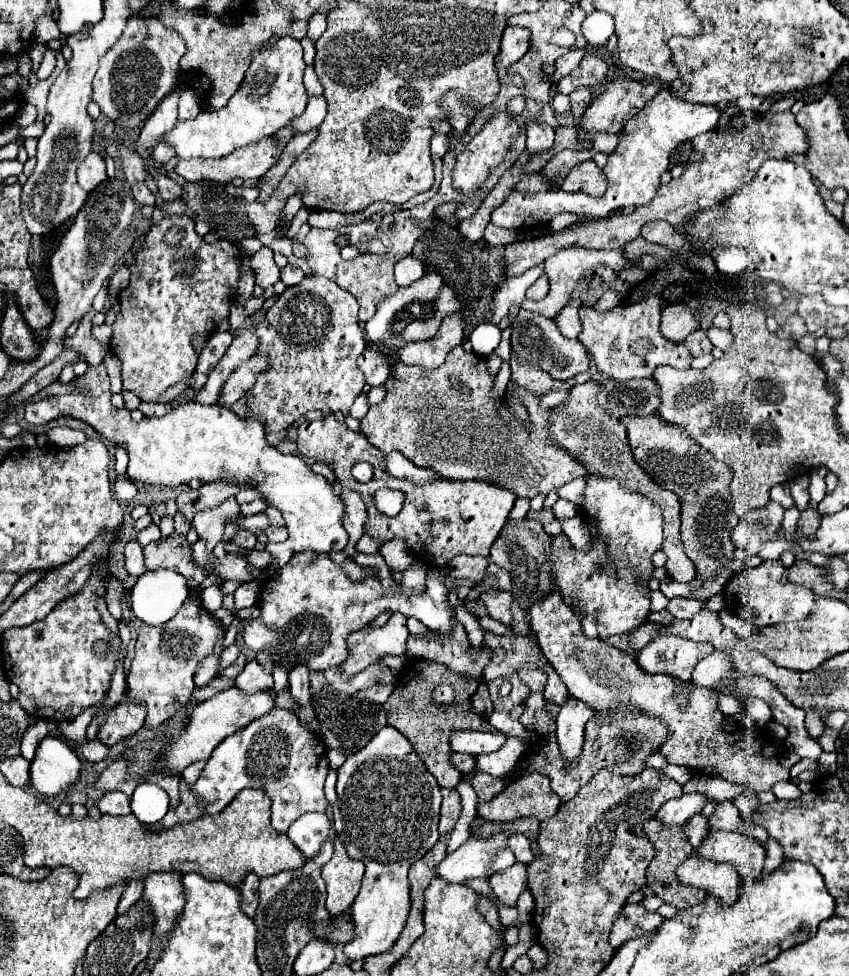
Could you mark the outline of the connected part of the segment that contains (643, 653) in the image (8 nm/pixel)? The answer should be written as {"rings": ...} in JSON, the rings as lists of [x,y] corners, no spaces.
{"rings":[[[659,635],[639,651],[637,663],[647,673],[665,673],[683,681],[691,681],[695,665],[713,653],[709,643],[695,643],[679,635]]]}

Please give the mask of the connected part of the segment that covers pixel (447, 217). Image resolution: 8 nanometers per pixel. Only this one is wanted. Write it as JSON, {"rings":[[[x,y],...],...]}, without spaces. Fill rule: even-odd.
{"rings":[[[443,203],[441,207],[437,207],[435,215],[437,215],[437,219],[445,221],[447,225],[453,225],[453,227],[457,227],[457,221],[453,219],[453,215],[455,215],[455,209],[457,209],[457,203]]]}

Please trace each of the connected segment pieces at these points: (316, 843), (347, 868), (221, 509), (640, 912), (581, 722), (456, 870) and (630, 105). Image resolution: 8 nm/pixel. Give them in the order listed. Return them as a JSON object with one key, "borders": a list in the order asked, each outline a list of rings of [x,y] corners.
{"borders":[[[[305,813],[289,827],[287,837],[301,851],[305,861],[311,861],[319,851],[323,841],[327,841],[331,821],[325,813]]],[[[335,839],[335,853],[323,867],[323,879],[327,883],[327,911],[333,917],[347,913],[361,889],[363,873],[365,865],[347,857],[345,845],[341,839]]],[[[231,497],[227,501],[223,501],[219,507],[213,507],[213,509],[207,509],[207,511],[201,511],[193,517],[191,521],[191,527],[197,531],[199,539],[205,541],[205,549],[211,557],[211,561],[215,559],[213,555],[213,547],[223,539],[223,529],[227,525],[227,521],[231,517],[237,517],[239,515],[239,505],[237,501]]],[[[639,903],[625,905],[619,911],[619,919],[613,923],[613,929],[611,929],[611,935],[609,935],[609,945],[613,949],[619,949],[627,941],[655,931],[661,923],[663,923],[661,915],[645,911]]],[[[569,699],[561,705],[561,711],[557,715],[557,745],[561,749],[561,757],[565,763],[577,763],[579,753],[583,749],[583,731],[585,723],[593,717],[593,709],[585,705],[583,701]]],[[[507,835],[495,837],[469,837],[457,851],[435,867],[435,875],[449,883],[465,883],[475,877],[487,877],[493,871],[505,871],[515,863],[511,849],[507,847]]],[[[617,79],[617,81],[609,83],[607,89],[597,99],[593,99],[591,105],[585,109],[585,113],[577,125],[577,141],[591,143],[595,133],[619,133],[623,129],[623,125],[635,113],[639,113],[647,105],[647,101],[651,101],[659,93],[659,89],[661,89],[661,85],[645,85],[635,79]]]]}

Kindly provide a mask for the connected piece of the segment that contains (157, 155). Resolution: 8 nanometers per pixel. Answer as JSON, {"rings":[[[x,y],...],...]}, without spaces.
{"rings":[[[159,143],[153,151],[153,159],[159,163],[167,163],[171,157],[175,157],[175,149],[171,149],[171,145],[163,145]]]}

